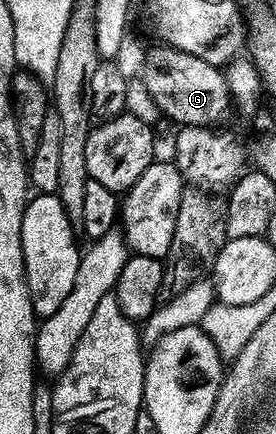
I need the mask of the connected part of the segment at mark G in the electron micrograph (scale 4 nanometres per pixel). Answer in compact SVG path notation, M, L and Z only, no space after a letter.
M127 36L121 41L120 50L115 58L117 64L116 73L122 80L129 83L133 80L141 83L142 87L147 89L151 96L151 101L168 117L171 121L176 121L176 126L202 125L204 127L219 127L227 117L227 112L233 109L233 102L230 91L227 89L226 74L216 65L211 65L207 60L199 56L189 55L180 49L168 45L153 47L148 52L145 49L135 47L134 36Z

